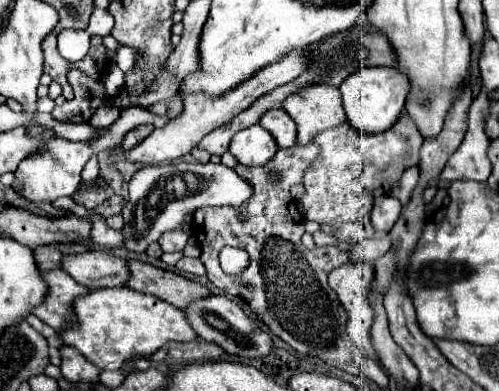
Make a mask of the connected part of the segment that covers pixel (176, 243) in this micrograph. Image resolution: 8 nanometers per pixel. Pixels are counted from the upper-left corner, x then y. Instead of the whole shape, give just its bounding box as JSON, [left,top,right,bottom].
[159,230,189,252]

